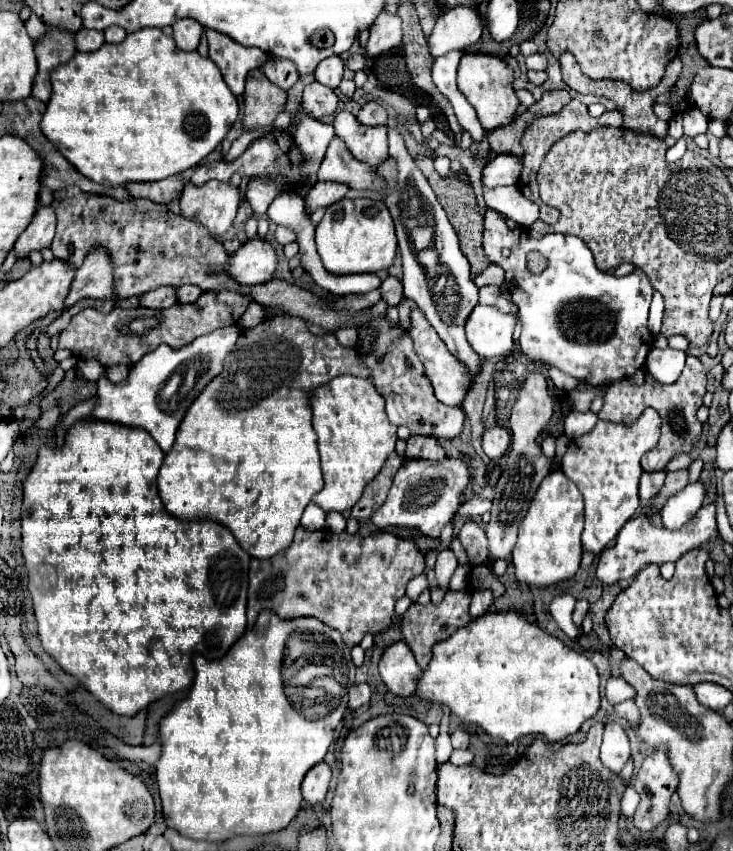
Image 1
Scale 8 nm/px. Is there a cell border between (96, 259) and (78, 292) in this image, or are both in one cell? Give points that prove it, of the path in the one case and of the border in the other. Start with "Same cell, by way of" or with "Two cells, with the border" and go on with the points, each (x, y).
Same cell, by way of (77, 290)

